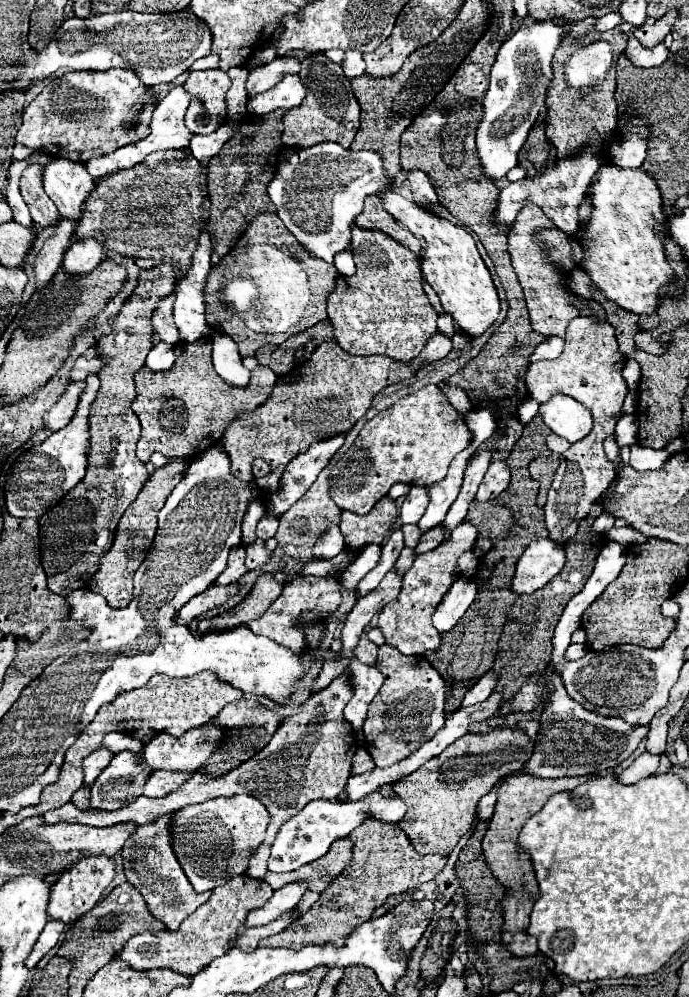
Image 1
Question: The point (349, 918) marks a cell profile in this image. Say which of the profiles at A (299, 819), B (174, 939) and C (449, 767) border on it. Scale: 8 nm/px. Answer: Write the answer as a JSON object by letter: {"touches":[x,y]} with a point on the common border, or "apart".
{"A":{"touches":[374,819]},"B":{"touches":[275,933]},"C":{"touches":[414,847]}}

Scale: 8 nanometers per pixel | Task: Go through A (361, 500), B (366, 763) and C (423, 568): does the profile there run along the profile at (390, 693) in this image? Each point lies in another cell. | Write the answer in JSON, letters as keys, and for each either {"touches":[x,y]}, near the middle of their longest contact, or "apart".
{"A":"apart","B":{"touches":[370,755]},"C":{"touches":[400,651]}}

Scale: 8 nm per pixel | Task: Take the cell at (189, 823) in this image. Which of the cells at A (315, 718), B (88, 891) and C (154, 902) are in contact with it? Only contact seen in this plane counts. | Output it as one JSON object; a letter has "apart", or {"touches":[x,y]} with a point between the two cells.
{"A":{"touches":[233,795]},"B":"apart","C":{"touches":[178,858]}}

